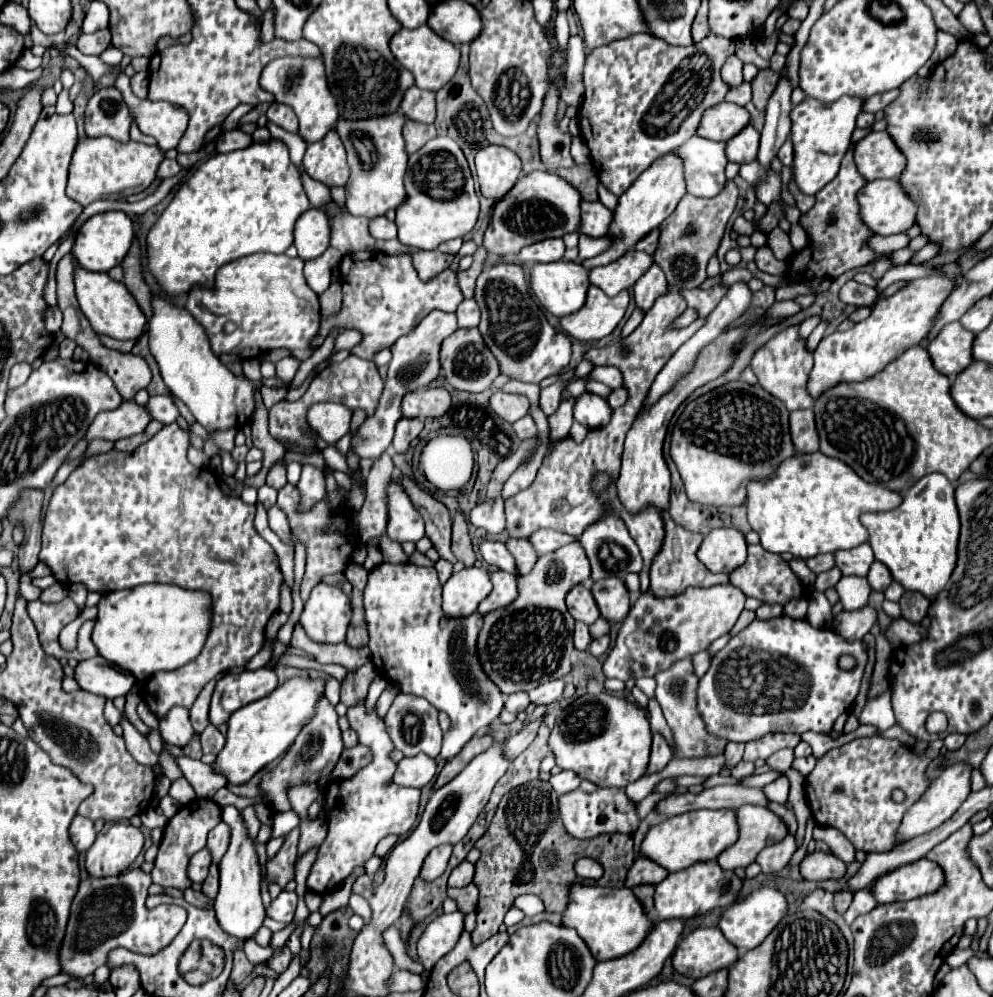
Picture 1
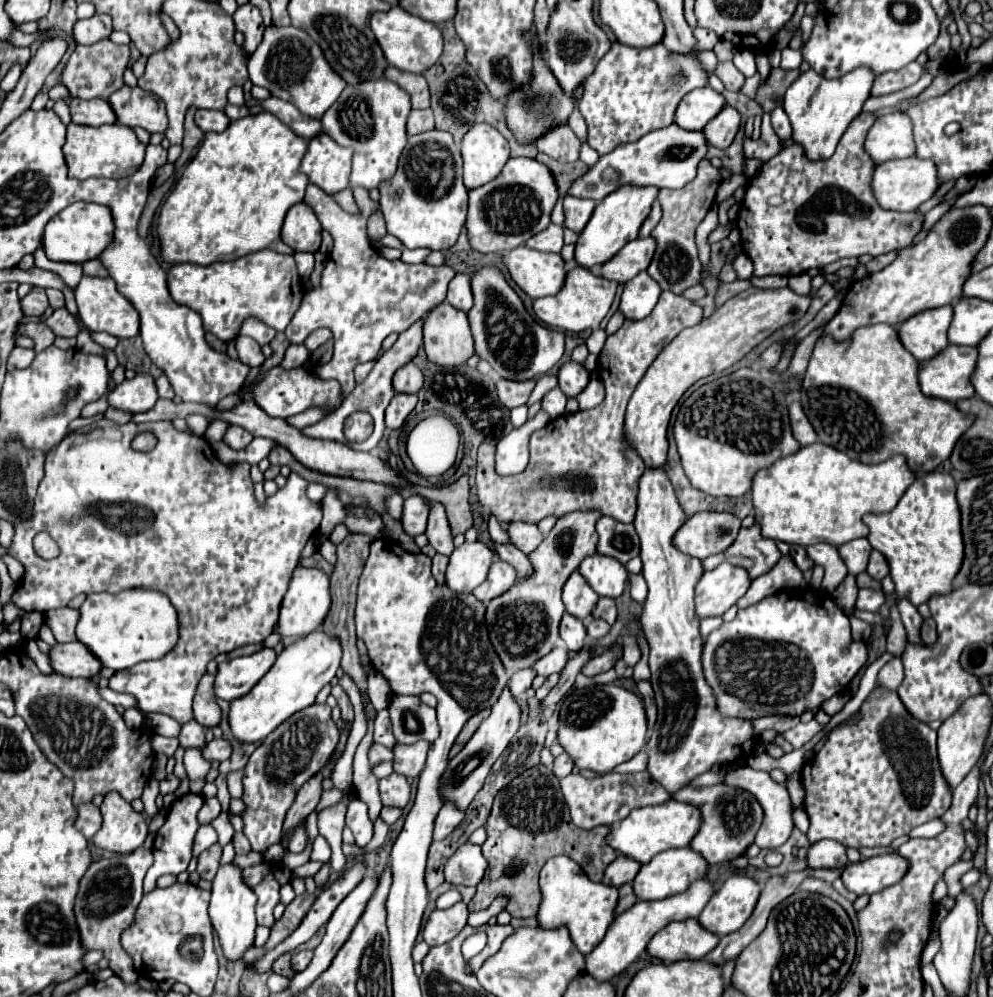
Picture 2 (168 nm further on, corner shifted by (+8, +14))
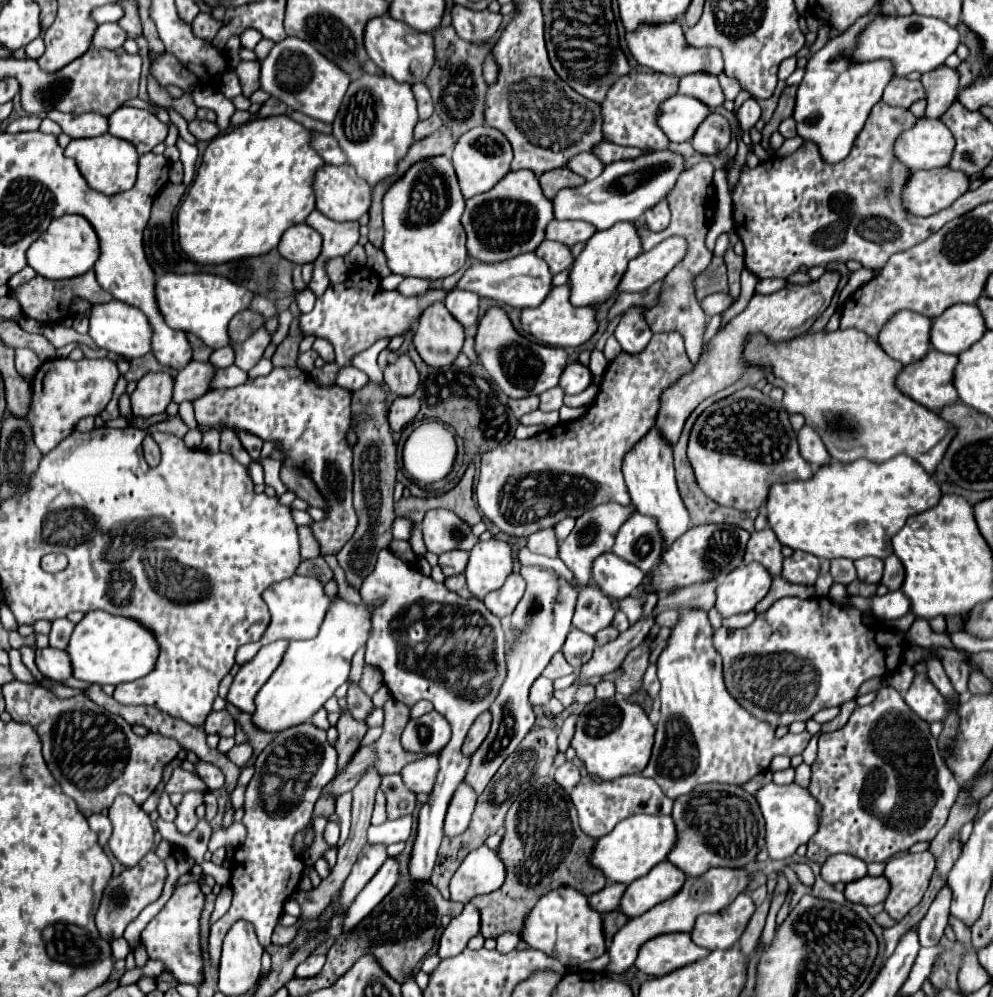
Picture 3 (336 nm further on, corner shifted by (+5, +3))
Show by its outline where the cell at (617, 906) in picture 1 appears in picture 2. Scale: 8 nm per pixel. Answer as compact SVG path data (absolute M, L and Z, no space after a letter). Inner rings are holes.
M555 856L543 866L539 886L541 906L537 912L537 924L543 930L565 926L571 934L575 948L581 954L589 954L603 940L609 924L613 922L613 910L617 906L617 888L591 882L587 874L577 866L577 862L565 856Z

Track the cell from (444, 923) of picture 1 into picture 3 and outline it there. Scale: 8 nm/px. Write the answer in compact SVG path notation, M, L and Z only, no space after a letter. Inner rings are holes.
M468 903L464 911L458 917L454 917L448 923L448 927L442 931L438 943L438 955L444 959L462 953L470 937L474 937L478 931L480 931L480 913L476 913L474 905Z

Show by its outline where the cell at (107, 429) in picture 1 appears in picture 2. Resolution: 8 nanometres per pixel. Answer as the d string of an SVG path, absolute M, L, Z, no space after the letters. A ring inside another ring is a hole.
M139 372L133 380L125 380L109 394L109 406L137 414L153 408L157 398L155 378L151 374Z

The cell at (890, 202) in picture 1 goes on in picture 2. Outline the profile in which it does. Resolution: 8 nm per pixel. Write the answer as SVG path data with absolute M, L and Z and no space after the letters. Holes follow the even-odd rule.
M905 158L905 160L891 160L883 162L875 168L873 174L873 190L875 198L885 210L895 210L895 212L913 212L917 210L925 200L929 200L939 188L937 182L937 166L929 160L921 158Z

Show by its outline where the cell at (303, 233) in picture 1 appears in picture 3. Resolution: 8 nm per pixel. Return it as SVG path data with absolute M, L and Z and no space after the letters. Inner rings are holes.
M306 223L292 225L284 233L284 237L278 245L278 251L284 259L288 259L292 263L298 263L298 265L314 263L318 259L320 251L322 251L320 233L316 233L316 229L312 229Z

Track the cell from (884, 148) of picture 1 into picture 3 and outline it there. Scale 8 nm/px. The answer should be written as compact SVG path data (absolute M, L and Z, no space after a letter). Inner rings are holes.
M918 119L914 127L902 131L898 135L898 139L894 141L894 157L910 171L948 165L952 149L954 149L954 137L946 129L946 125L942 125L942 121L938 121L938 119Z

